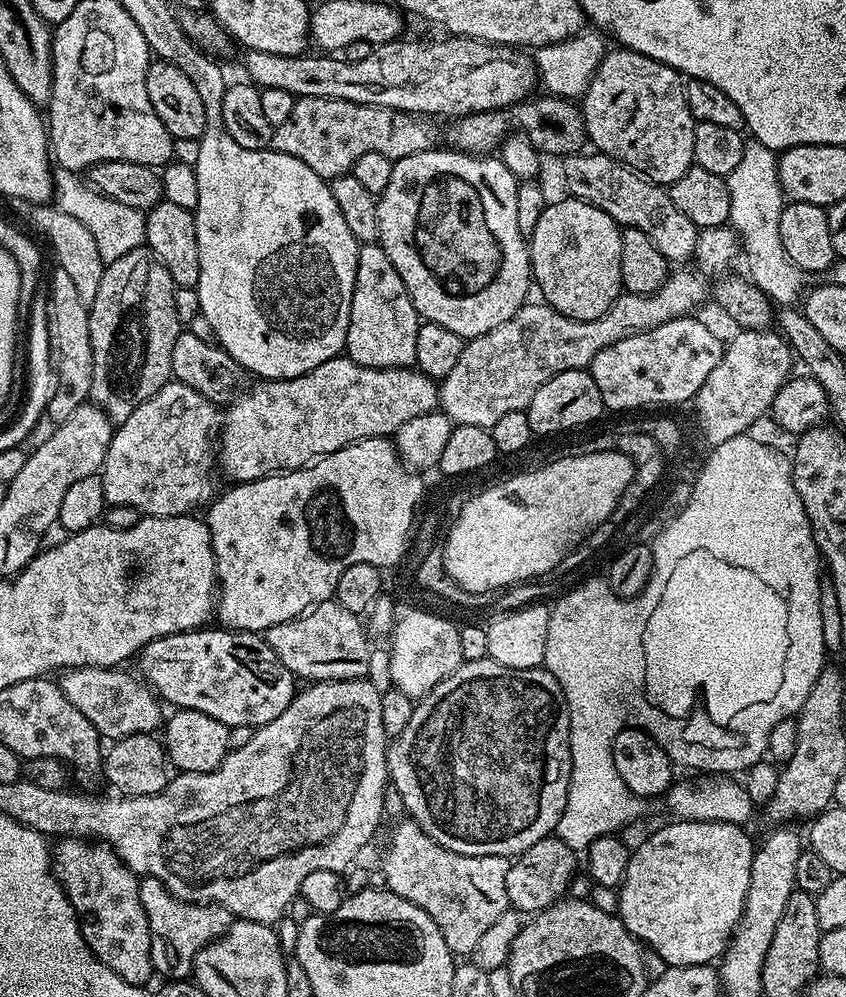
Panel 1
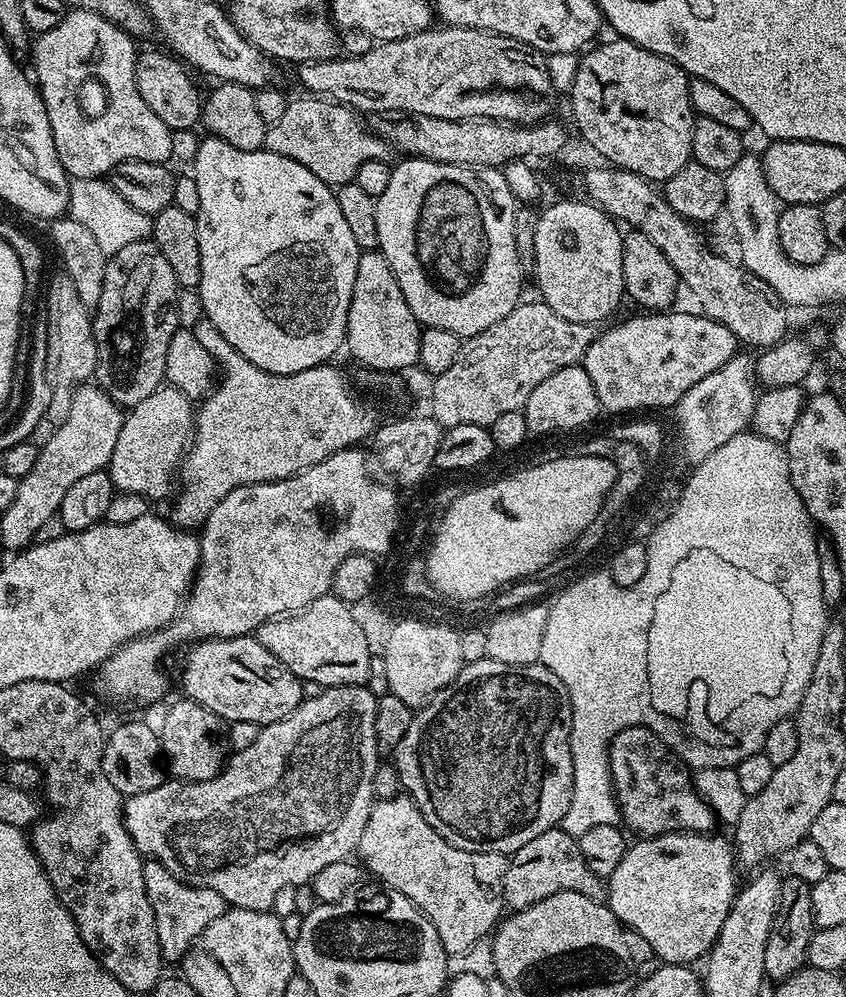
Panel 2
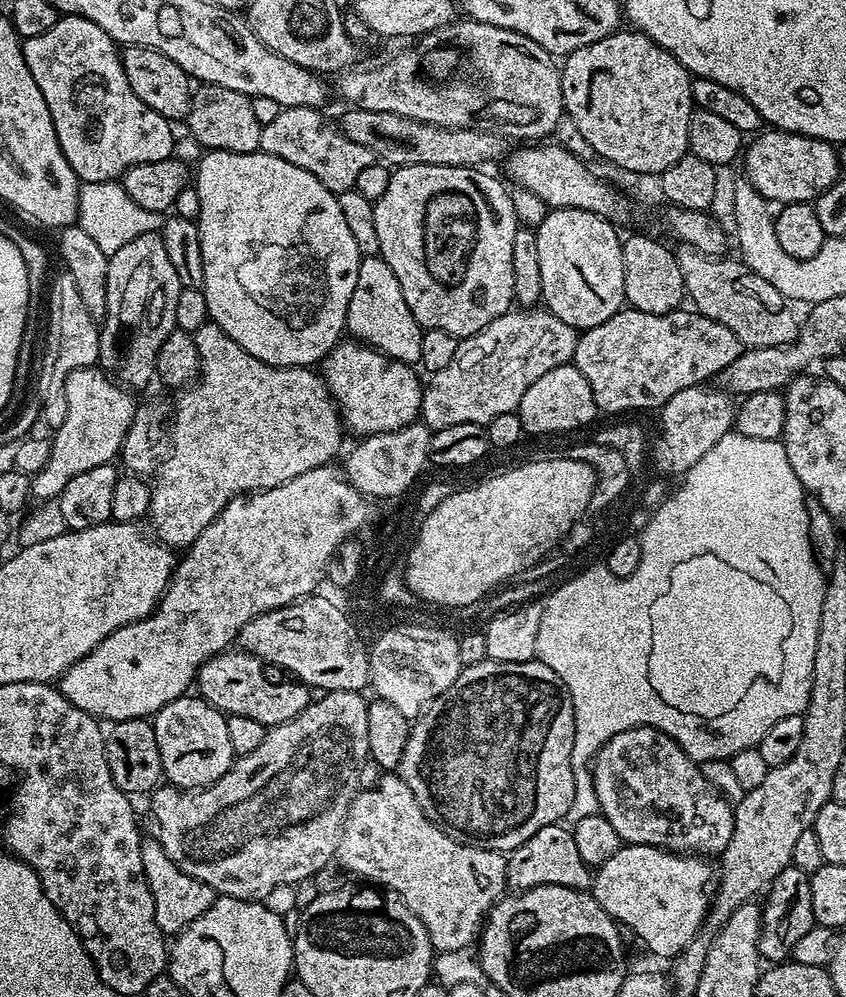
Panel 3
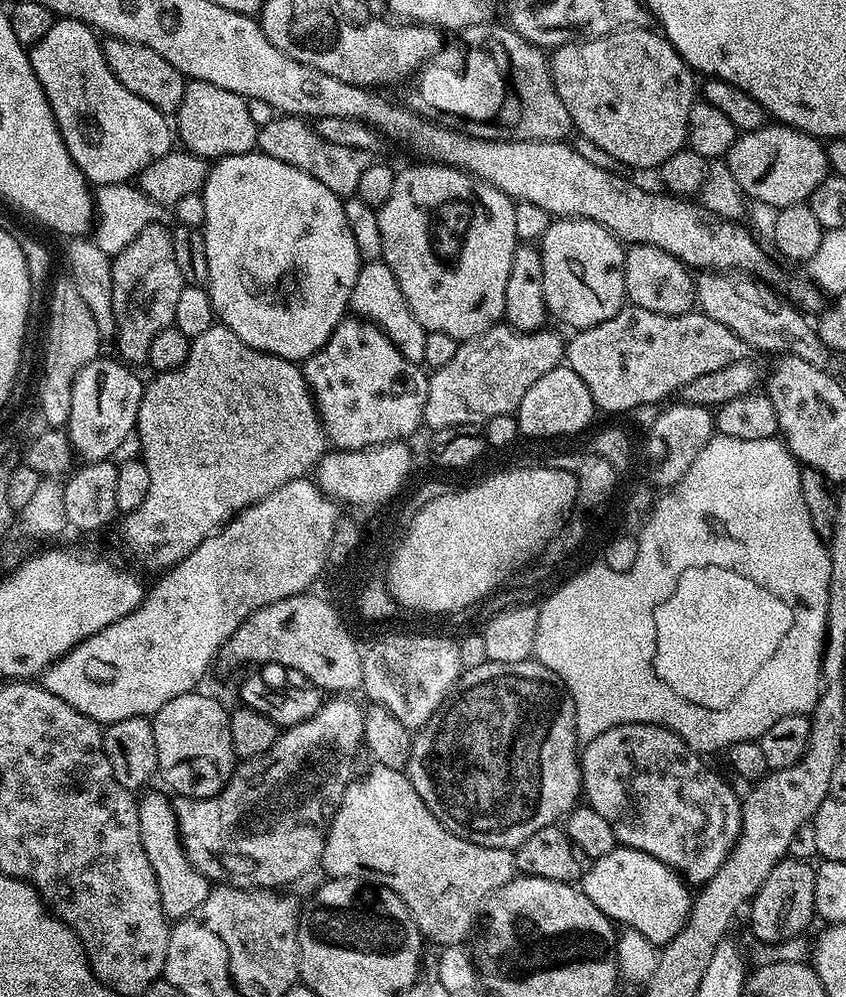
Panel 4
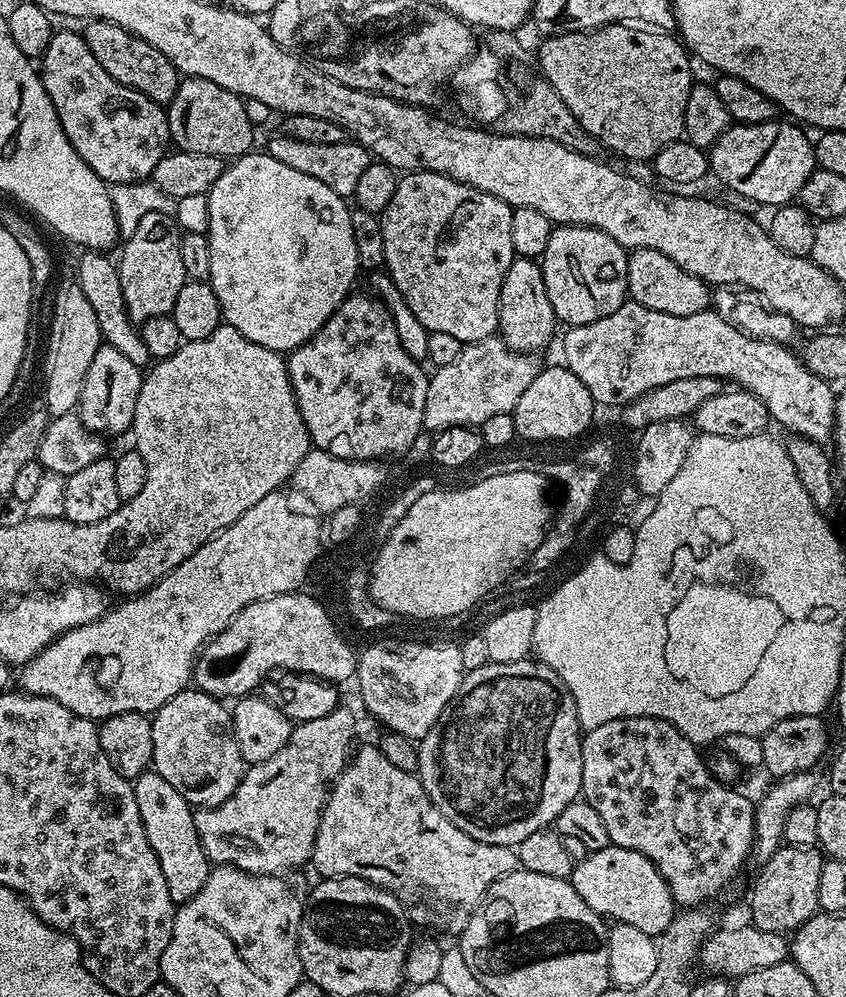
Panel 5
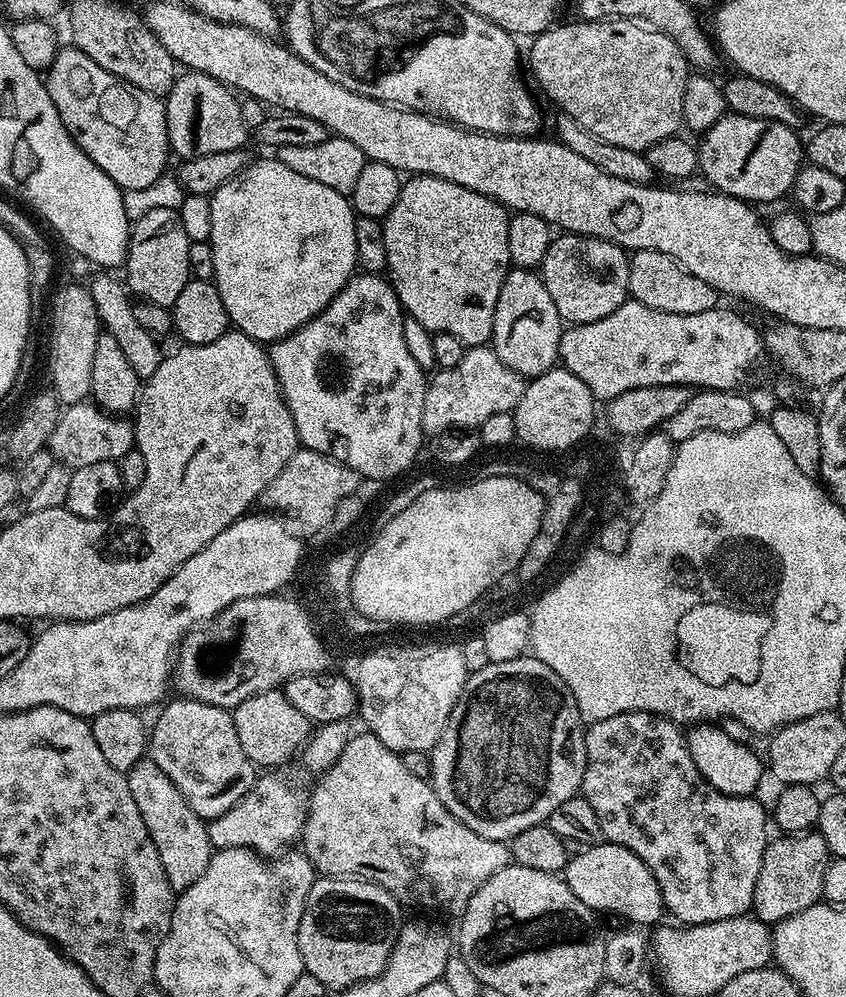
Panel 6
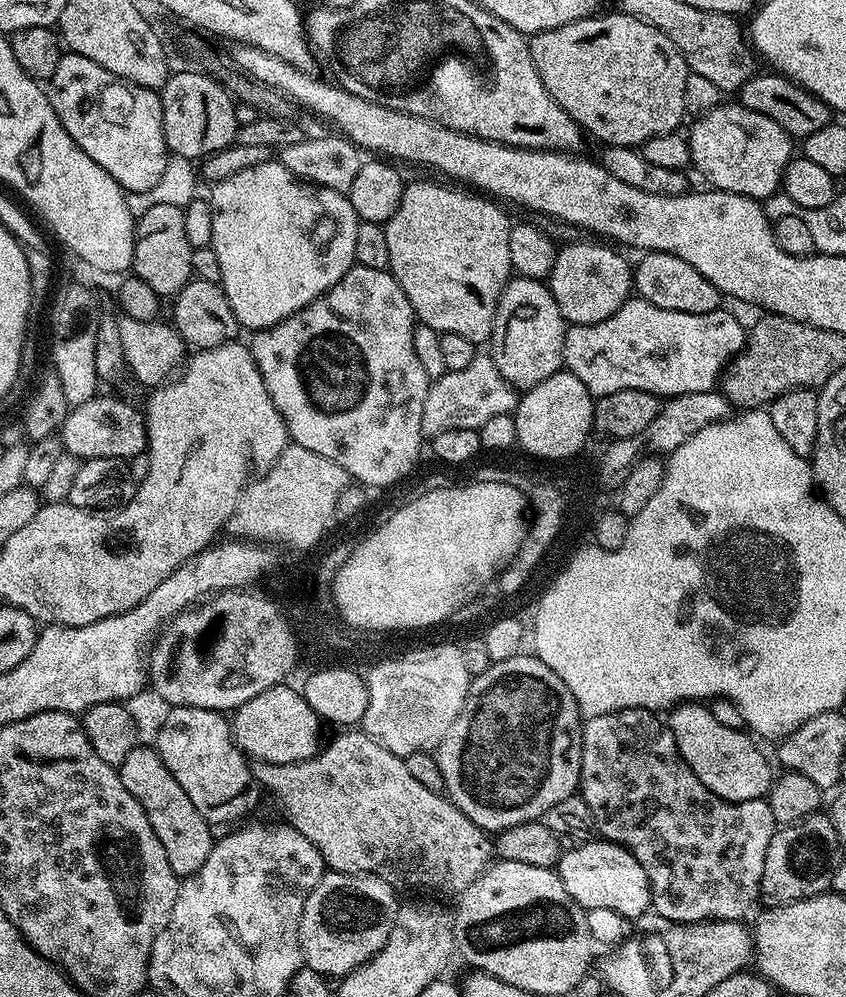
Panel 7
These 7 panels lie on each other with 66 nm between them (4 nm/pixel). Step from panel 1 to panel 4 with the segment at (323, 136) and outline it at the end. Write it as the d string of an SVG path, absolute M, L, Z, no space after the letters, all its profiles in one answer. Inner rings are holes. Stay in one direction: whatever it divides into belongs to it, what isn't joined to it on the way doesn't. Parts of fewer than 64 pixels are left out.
M277 114L266 126L258 129L256 148L270 158L278 158L278 162L286 162L286 166L294 166L310 178L318 178L326 190L341 198L355 197L358 181L366 171L366 166L374 163L373 157L362 149L350 149L347 146L336 146L324 138L320 138L313 125L302 116L286 116Z

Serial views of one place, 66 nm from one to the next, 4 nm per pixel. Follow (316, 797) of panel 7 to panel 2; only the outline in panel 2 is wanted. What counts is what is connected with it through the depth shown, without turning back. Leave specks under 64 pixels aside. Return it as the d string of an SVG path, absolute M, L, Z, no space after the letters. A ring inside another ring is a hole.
M399 794L372 805L358 857L379 883L398 890L438 930L449 956L462 954L495 929L505 911L502 878L508 856L503 852L471 852L450 846L418 810L411 796Z

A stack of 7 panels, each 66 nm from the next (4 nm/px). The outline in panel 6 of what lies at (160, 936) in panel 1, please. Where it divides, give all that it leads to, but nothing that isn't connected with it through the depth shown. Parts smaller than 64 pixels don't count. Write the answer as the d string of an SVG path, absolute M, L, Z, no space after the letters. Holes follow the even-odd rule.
M150 758L139 760L126 775L130 794L134 794L138 814L142 814L142 822L146 822L146 830L156 843L158 858L162 858L162 870L166 870L173 893L185 892L194 886L194 882L198 882L198 878L202 878L206 866L210 866L214 849L208 837L207 823L194 814L194 810L190 810L178 786L174 786L174 782L170 782L170 778L162 774Z

